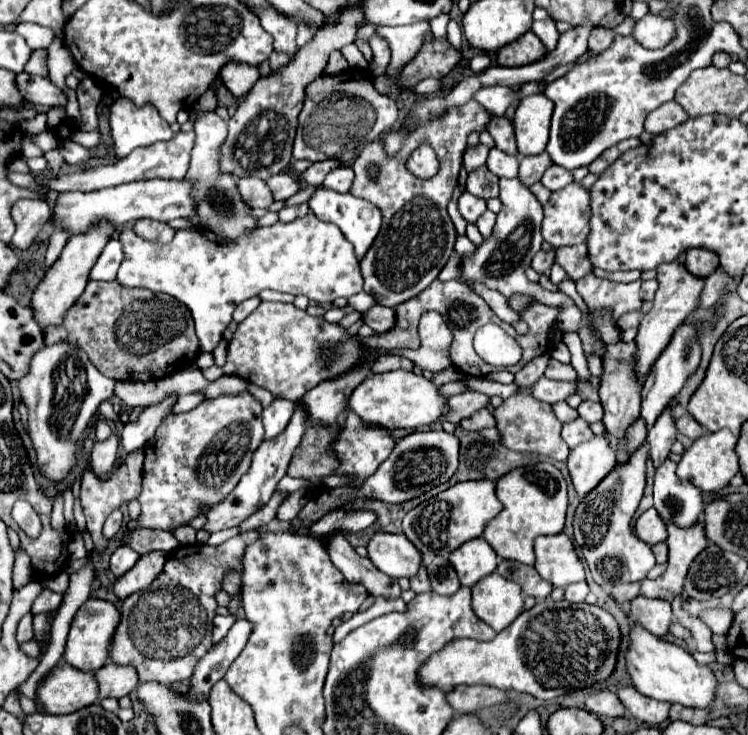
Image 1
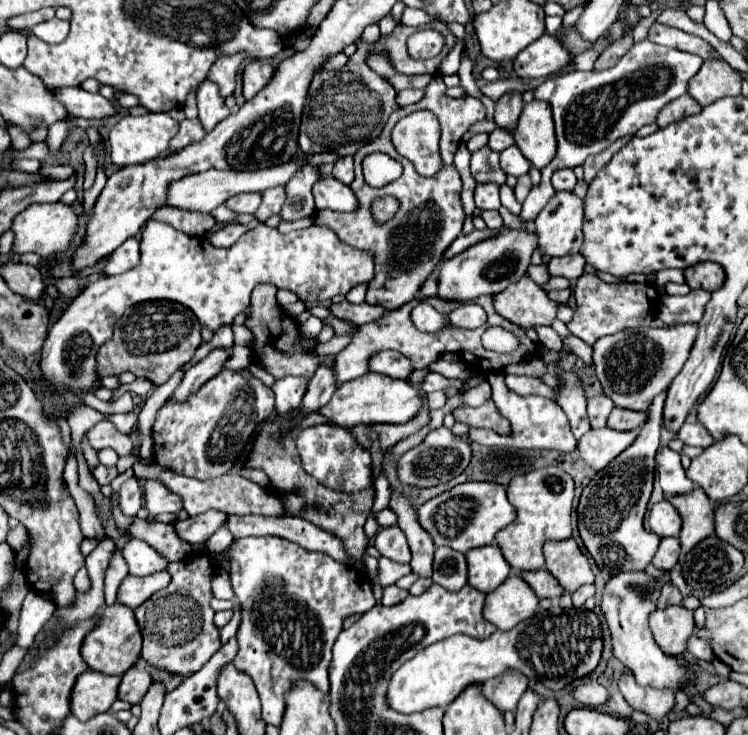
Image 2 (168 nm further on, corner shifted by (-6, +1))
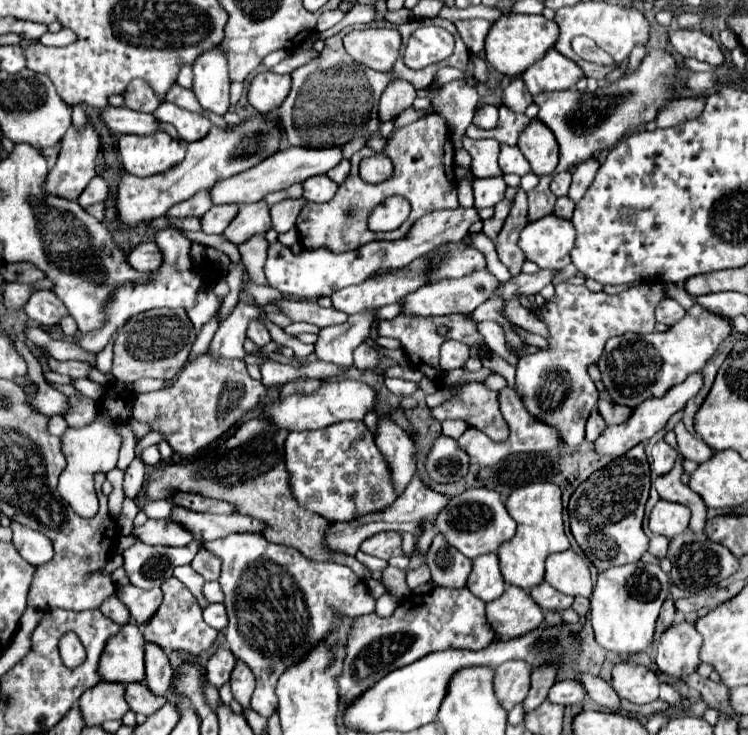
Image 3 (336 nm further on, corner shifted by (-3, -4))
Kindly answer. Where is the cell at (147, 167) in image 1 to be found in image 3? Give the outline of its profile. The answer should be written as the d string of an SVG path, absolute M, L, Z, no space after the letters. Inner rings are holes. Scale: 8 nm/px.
M163 102L155 112L153 116L161 122L171 122L177 132L179 132L179 138L183 142L197 142L201 140L209 128L211 128L211 122L201 116L201 114L195 114L195 112L189 112L189 110L183 110L171 102Z

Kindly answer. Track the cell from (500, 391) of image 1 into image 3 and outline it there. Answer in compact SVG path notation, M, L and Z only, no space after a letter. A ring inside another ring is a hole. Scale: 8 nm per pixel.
M387 378L384 384L397 396L411 396L411 394L415 394L419 390L419 384L407 382L407 380L401 380L401 378Z

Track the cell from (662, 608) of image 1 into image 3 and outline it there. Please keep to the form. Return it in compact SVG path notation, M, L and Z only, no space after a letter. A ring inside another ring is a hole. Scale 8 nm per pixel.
M679 622L669 626L669 630L661 634L655 662L661 672L681 678L697 670L701 662L699 648L701 648L701 634L695 630L695 624Z

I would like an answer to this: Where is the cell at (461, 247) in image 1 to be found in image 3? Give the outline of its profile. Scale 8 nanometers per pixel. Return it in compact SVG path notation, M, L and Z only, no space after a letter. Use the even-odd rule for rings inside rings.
M457 182L459 186L457 186L457 192L459 192L459 204L461 206L465 206L465 208L469 208L469 206L473 206L473 188L471 188L471 184L469 182Z

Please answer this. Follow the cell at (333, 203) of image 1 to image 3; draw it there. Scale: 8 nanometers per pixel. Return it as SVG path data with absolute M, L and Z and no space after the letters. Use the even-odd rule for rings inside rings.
M325 174L311 176L303 182L303 198L309 202L329 202L337 192L337 184L329 180Z

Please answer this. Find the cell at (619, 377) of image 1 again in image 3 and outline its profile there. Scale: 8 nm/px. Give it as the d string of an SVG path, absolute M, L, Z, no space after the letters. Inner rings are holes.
M693 306L681 322L671 326L667 332L651 332L651 334L623 334L615 336L605 344L603 356L597 362L601 372L601 380L611 400L617 404L625 404L629 408L639 406L645 398L657 398L669 390L669 386L677 386L677 382L685 382L693 370L703 370L711 354L731 332L731 324L725 318L719 318L705 310L703 306Z

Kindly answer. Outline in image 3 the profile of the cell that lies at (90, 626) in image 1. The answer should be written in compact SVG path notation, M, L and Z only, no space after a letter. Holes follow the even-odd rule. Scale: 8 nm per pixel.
M127 622L121 630L105 644L99 662L99 674L107 682L141 682L145 678L143 666L143 634L137 622Z

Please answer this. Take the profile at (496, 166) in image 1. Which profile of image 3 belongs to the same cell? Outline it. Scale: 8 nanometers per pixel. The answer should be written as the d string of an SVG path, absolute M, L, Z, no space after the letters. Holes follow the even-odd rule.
M501 144L501 154L499 154L499 166L503 170L503 174L527 174L531 172L531 166L529 162L525 160L525 156L521 154L521 150L517 146L507 146L507 144Z

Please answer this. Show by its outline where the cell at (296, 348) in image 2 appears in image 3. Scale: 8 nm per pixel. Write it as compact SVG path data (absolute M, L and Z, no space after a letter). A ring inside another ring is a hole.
M265 234L255 236L251 240L247 240L245 244L239 246L245 270L249 274L249 280L253 280L253 284L257 286L269 286L265 274L263 274L263 262L265 262L265 254L267 254L267 240Z

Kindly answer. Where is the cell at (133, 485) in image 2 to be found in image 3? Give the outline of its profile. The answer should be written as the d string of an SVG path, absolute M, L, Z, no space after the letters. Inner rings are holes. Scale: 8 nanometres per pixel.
M135 458L129 464L129 468L125 470L125 482L123 482L125 498L135 500L139 496L139 492L143 490L143 480L145 480L145 464L143 464L143 460Z

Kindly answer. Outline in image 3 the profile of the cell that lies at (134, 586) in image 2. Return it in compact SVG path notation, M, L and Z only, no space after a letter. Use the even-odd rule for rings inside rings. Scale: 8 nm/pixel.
M127 584L127 586L117 588L117 598L129 608L131 618L141 626L159 608L159 604L163 600L163 592L159 588L141 590L141 588L133 586L133 584Z

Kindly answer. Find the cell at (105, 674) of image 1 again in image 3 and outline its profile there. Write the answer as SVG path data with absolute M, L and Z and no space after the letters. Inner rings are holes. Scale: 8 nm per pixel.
M135 682L133 686L125 686L125 700L129 702L129 708L133 712L139 712L145 716L151 716L167 702L167 698L153 696L141 682Z

